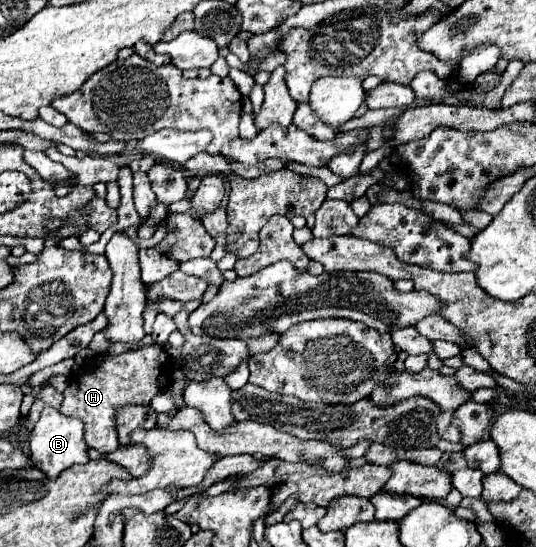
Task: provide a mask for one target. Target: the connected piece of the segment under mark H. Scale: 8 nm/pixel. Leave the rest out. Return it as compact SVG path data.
M142 346L140 350L124 352L112 358L104 358L82 368L68 388L62 392L64 402L60 412L66 416L76 416L84 422L84 438L90 448L98 452L112 452L118 448L116 440L116 412L124 406L148 406L150 400L170 386L168 354L162 346Z

